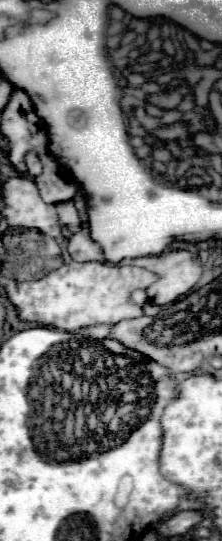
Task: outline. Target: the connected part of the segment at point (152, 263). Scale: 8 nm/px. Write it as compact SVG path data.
M187 250L167 252L161 256L147 256L147 258L135 258L127 260L123 264L141 266L149 272L155 272L159 276L157 282L153 282L145 292L151 302L159 306L167 306L177 302L181 296L187 296L201 278L201 268L193 260L193 256Z

